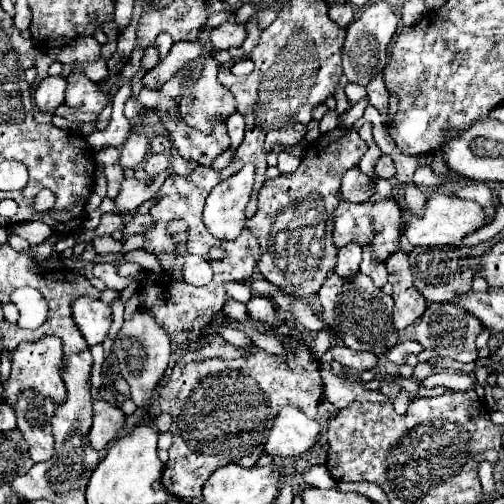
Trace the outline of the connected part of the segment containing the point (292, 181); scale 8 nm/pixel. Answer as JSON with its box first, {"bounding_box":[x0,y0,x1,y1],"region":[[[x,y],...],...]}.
{"bounding_box":[246,126,368,298],"region":[[[340,126],[328,134],[324,134],[318,142],[306,146],[304,158],[296,172],[292,174],[280,174],[274,180],[266,180],[266,184],[260,188],[260,200],[258,200],[258,212],[254,218],[246,222],[250,232],[256,236],[260,244],[260,258],[258,258],[258,270],[264,274],[264,278],[278,286],[284,294],[296,296],[296,298],[308,298],[314,296],[330,272],[334,272],[336,266],[336,254],[338,248],[332,240],[334,230],[334,210],[340,204],[340,182],[346,170],[356,168],[368,150],[366,142],[360,138],[360,134],[354,128]]]}

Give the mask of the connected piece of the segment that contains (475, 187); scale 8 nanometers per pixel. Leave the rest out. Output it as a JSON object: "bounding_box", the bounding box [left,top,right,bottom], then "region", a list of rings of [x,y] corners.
{"bounding_box":[458,182,496,218],"region":[[[484,182],[468,184],[468,186],[464,186],[464,188],[458,190],[458,196],[460,196],[460,198],[466,198],[466,200],[474,200],[474,202],[478,202],[480,206],[484,206],[486,214],[488,214],[490,218],[494,218],[496,208],[494,208],[494,202],[492,202],[492,190],[490,190],[488,184],[484,184]]]}

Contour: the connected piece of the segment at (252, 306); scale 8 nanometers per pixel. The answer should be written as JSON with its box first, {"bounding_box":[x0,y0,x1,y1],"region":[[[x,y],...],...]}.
{"bounding_box":[248,296,282,328],"region":[[[254,296],[248,304],[248,314],[252,320],[264,324],[264,328],[272,328],[272,326],[280,326],[282,322],[276,318],[276,308],[272,304],[270,298],[266,296]]]}

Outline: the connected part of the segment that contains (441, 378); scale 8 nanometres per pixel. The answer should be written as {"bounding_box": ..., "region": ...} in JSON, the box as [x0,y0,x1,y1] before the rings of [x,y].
{"bounding_box":[417,373,471,390],"region":[[[434,373],[424,380],[417,380],[417,384],[423,384],[427,388],[444,385],[451,390],[467,390],[471,385],[471,378],[466,374]]]}

